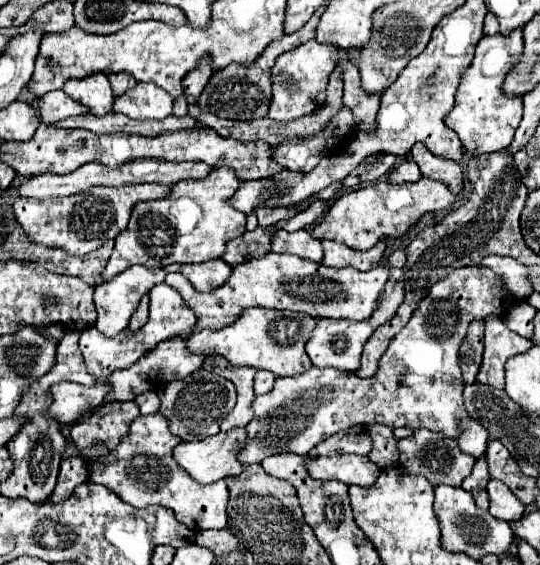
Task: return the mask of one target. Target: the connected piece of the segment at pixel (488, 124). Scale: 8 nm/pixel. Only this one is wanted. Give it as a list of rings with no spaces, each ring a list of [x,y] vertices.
[[[516,29],[510,37],[482,37],[476,45],[476,57],[472,59],[468,71],[460,75],[456,103],[450,115],[444,117],[444,123],[458,133],[470,155],[494,153],[512,143],[512,135],[522,119],[522,99],[502,95],[500,87],[508,71],[516,65],[516,61],[520,61],[522,47],[522,29]]]

